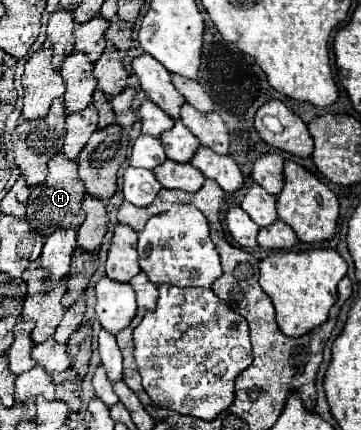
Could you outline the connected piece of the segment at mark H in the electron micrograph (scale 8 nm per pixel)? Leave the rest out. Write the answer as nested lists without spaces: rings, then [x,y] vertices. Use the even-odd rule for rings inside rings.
[[[56,154],[48,162],[48,176],[42,184],[32,188],[28,208],[26,208],[26,218],[30,220],[30,226],[36,228],[40,234],[52,234],[54,230],[60,228],[74,228],[84,222],[84,210],[82,210],[82,200],[84,200],[84,184],[80,182],[78,176],[78,162],[70,158],[62,158],[62,154]]]

